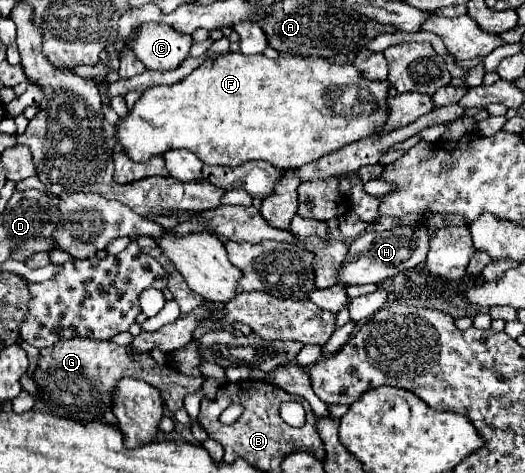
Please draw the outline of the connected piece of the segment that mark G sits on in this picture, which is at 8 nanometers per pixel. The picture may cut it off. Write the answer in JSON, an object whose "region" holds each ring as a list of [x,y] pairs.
{"region":[[[90,338],[62,340],[52,348],[44,348],[40,354],[42,358],[34,374],[40,402],[44,402],[52,414],[78,422],[102,420],[104,412],[112,410],[114,386],[122,378],[136,378],[154,384],[154,388],[158,388],[162,394],[164,408],[172,414],[180,410],[184,406],[184,398],[198,392],[206,380],[204,376],[186,376],[170,364],[158,364],[150,354],[138,354],[134,360],[130,356],[130,346],[98,342]]]}

